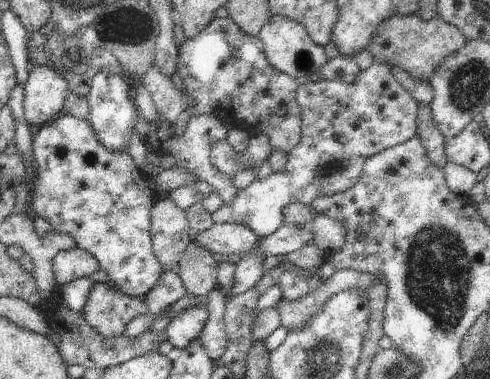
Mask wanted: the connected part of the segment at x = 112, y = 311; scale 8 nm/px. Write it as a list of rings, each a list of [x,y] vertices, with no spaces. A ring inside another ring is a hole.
[[[102,282],[93,285],[82,308],[87,324],[108,339],[123,335],[133,318],[148,312],[145,298],[130,297]]]

